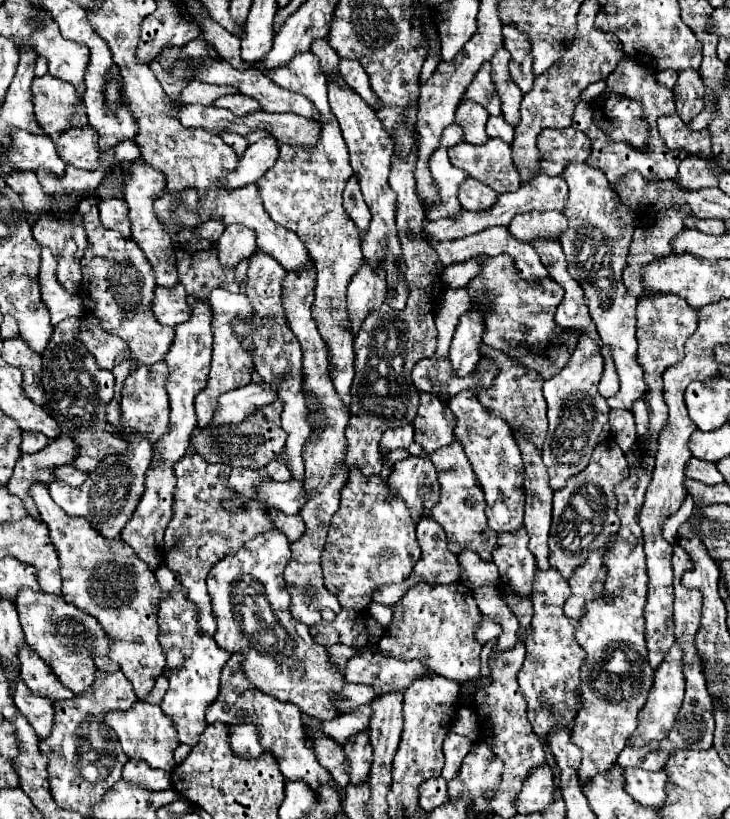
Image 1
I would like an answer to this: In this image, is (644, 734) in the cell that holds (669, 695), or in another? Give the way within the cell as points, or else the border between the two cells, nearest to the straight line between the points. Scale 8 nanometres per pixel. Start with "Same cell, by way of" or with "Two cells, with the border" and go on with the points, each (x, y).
Same cell, by way of (657, 716)

